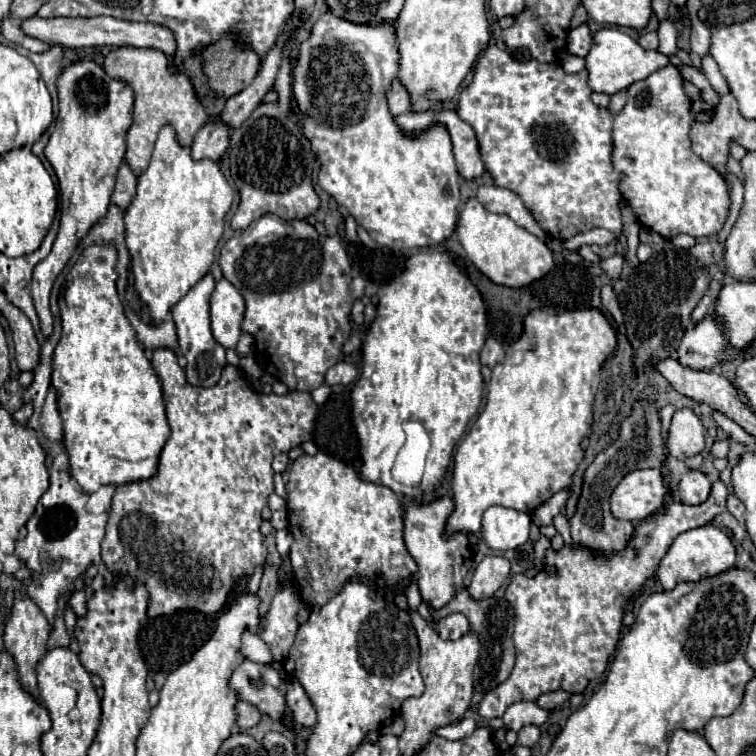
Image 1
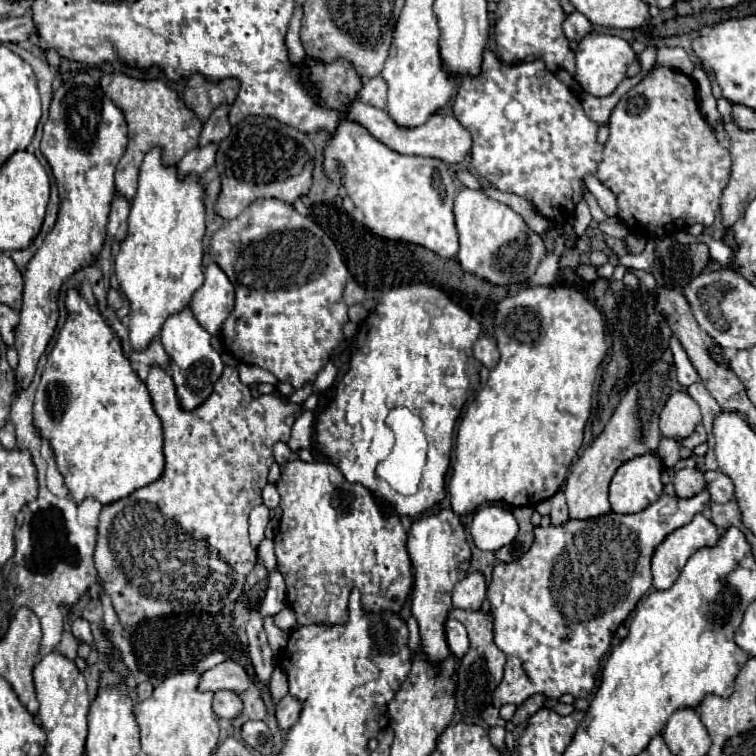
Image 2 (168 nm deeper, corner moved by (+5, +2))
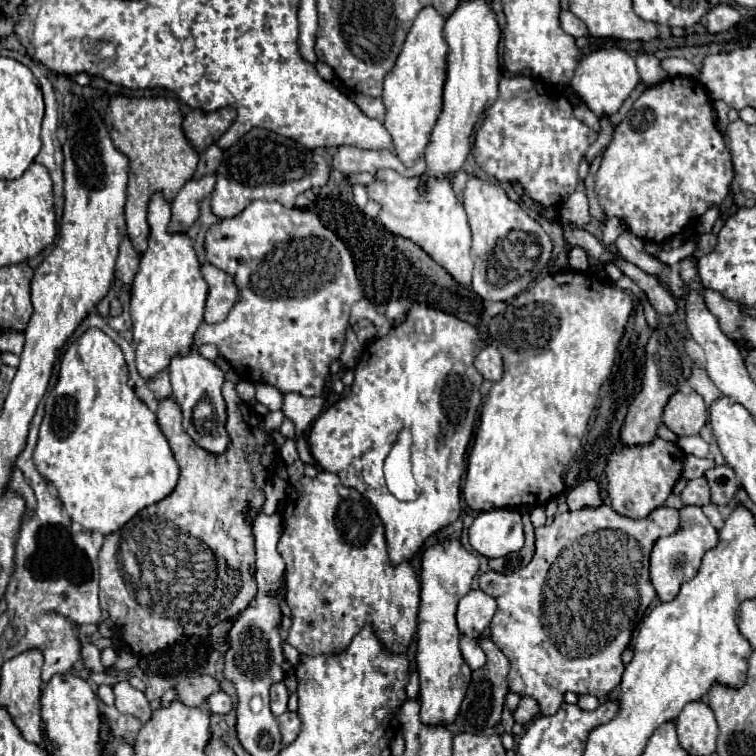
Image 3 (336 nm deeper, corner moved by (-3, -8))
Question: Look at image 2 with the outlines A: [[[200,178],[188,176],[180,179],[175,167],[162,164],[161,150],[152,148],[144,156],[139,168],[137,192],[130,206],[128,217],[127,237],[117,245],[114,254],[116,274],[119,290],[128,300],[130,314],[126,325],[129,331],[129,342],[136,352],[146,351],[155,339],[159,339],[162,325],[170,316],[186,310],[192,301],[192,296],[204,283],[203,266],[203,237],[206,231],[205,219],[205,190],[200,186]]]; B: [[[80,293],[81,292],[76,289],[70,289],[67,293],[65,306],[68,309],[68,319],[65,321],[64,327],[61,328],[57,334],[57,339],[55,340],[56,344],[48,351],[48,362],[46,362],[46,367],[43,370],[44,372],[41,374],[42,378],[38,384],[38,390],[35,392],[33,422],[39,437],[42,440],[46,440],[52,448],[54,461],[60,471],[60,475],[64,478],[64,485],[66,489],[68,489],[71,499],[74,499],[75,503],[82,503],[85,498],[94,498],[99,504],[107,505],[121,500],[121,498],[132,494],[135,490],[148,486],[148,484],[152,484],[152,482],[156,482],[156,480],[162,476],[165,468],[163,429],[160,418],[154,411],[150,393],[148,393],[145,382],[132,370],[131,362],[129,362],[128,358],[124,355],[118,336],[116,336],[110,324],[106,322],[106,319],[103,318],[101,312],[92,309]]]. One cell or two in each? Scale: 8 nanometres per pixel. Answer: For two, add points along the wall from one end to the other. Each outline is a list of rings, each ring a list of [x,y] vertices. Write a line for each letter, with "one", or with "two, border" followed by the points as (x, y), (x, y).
A: one
B: one

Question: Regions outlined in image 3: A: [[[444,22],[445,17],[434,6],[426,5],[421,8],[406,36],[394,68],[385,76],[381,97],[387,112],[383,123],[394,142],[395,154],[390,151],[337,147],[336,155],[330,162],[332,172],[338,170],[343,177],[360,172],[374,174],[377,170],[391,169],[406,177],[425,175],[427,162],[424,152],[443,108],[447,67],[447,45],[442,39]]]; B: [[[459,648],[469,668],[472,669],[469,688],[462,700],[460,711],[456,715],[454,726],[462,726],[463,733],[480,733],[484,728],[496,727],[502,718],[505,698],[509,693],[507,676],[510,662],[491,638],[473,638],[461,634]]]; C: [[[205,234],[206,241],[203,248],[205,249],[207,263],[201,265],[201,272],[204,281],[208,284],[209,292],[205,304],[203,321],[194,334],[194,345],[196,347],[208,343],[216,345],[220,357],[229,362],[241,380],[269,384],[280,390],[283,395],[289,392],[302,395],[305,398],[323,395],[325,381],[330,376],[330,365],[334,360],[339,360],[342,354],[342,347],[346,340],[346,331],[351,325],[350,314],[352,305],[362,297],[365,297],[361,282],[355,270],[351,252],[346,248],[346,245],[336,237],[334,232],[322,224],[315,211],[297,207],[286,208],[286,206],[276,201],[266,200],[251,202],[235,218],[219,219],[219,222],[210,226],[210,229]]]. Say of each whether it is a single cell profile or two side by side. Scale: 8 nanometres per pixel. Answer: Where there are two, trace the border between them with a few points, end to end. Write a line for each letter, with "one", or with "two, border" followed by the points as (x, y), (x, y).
A: two, border (394, 154), (407, 166), (413, 164), (421, 154), (423, 155)
B: two, border (477, 638), (477, 643), (485, 656), (485, 661), (482, 667), (472, 671)
C: two, border (207, 263), (219, 267), (233, 279), (239, 297), (221, 321), (202, 321)

